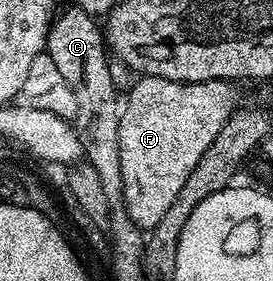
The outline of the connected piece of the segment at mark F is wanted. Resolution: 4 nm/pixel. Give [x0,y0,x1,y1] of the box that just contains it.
[118,74,240,232]

